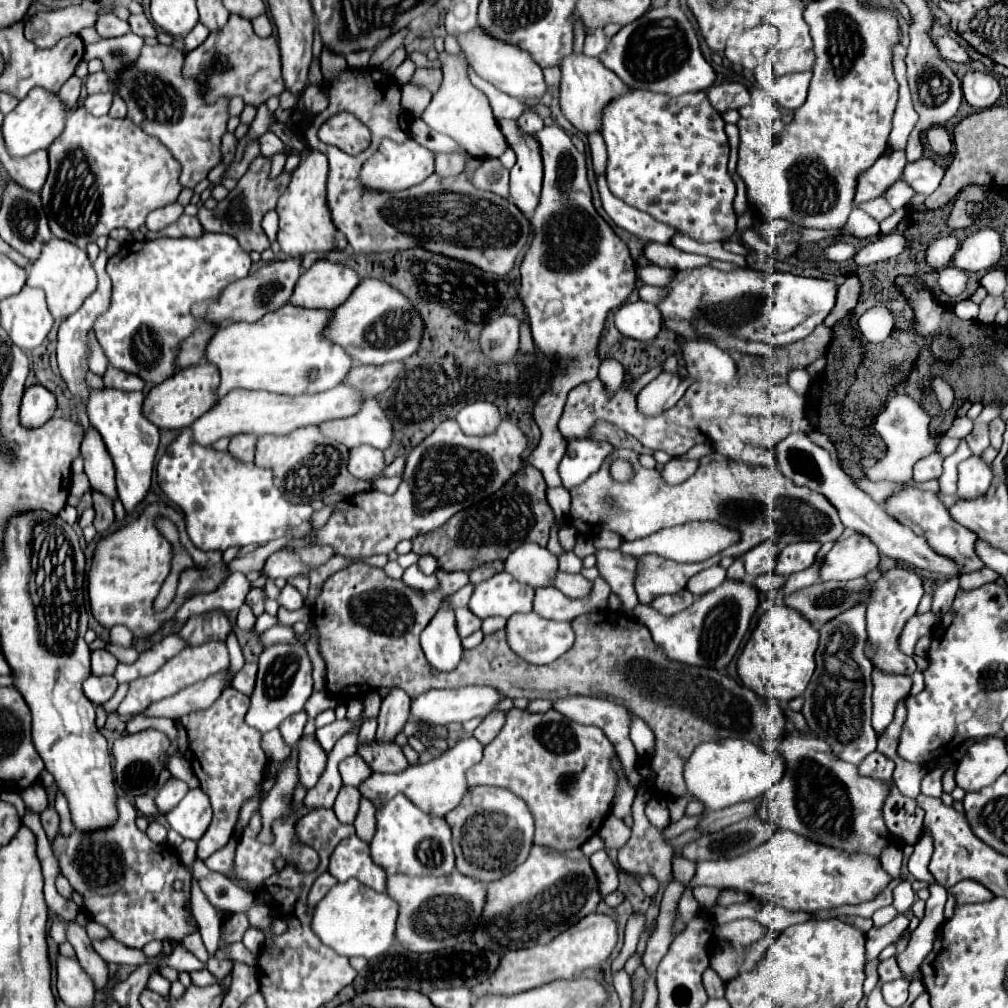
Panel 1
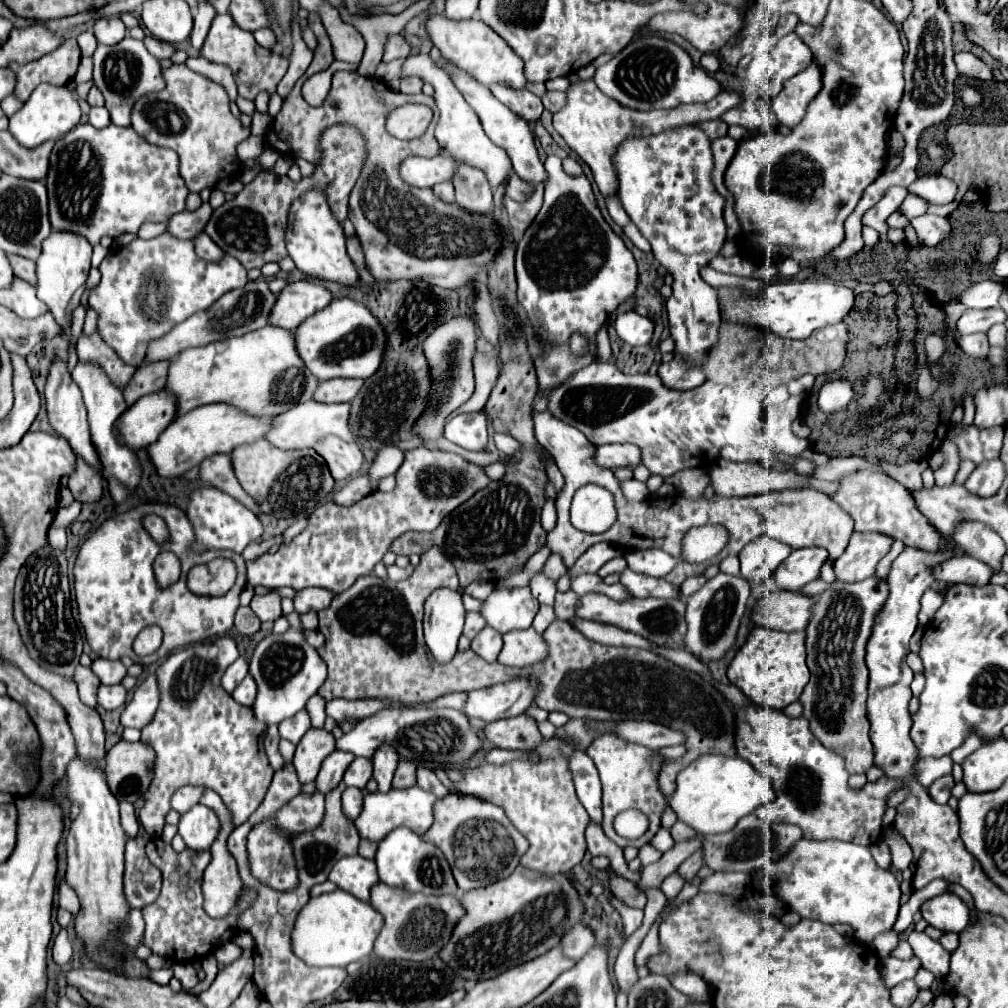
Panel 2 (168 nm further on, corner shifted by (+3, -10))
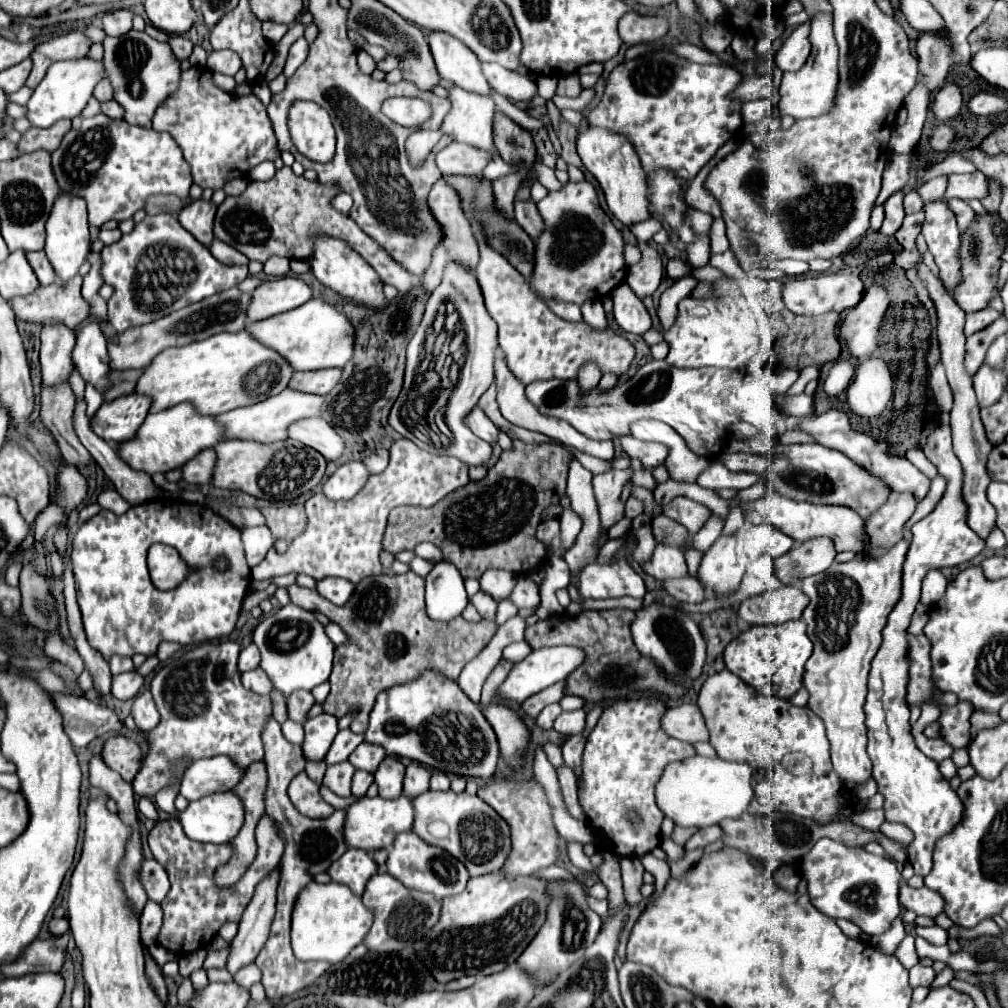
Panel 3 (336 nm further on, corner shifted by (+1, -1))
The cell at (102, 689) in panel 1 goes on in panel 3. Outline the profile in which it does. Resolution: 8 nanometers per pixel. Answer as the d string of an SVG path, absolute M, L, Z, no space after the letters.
M134 670L126 672L126 674L118 674L112 678L112 694L120 700L134 698L142 686L144 686L144 676L140 676Z

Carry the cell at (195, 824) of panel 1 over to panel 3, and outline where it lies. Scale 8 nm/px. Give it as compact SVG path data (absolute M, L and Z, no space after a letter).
M218 792L190 802L188 808L178 814L178 820L190 840L224 844L240 832L244 808L234 792Z

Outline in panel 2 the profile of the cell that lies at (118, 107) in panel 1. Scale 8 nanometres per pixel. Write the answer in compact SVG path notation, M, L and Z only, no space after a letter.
M126 37L112 47L98 45L92 59L94 59L94 83L106 99L106 109L110 111L112 123L118 127L130 125L130 111L132 103L136 101L136 95L144 95L148 91L160 91L164 87L158 59L150 55L144 43L138 39Z

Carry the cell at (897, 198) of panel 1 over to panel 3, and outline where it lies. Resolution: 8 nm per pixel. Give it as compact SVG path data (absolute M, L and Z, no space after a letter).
M936 176L932 180L928 180L924 186L918 188L918 194L922 194L924 202L932 202L932 200L940 200L946 192L948 186L948 176Z

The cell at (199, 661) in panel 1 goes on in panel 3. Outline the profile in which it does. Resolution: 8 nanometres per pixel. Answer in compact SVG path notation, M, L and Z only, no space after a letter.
M148 690L140 692L136 698L134 698L134 706L132 706L132 716L136 720L136 726L140 730L152 730L158 726L160 722L160 714L154 706L154 700L152 700L152 694Z

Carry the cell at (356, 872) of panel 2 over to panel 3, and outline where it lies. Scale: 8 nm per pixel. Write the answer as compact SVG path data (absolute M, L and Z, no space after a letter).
M346 850L342 858L338 858L330 868L328 874L334 882L346 884L354 894L362 896L366 882L378 872L376 862L364 850Z

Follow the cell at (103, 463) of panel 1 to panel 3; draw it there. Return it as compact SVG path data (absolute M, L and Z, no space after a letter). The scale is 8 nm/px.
M46 324L40 330L40 368L44 384L68 380L76 336L64 324Z

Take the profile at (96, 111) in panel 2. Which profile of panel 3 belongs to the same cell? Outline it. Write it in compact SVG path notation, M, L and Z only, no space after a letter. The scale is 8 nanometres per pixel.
M108 100L102 104L102 112L110 118L122 118L124 116L124 108L116 102L116 100Z

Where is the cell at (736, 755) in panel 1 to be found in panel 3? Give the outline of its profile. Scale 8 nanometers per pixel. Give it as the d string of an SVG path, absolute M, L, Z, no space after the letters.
M696 754L696 758L688 758L688 760L682 760L682 762L670 762L664 768L662 776L658 778L658 782L654 786L654 794L656 794L658 808L676 826L704 828L704 826L714 826L724 818L740 818L746 812L750 800L754 798L750 780L752 780L752 770L746 764L726 762L726 760L720 760L720 758L704 758L704 756Z

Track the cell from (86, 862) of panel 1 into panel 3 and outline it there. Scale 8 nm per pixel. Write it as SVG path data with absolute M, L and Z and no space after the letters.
M264 814L256 826L256 844L258 844L258 854L254 862L248 866L244 876L226 888L216 886L214 874L218 866L226 864L232 858L232 844L202 844L190 840L182 824L178 824L176 818L168 818L159 821L150 830L147 842L154 858L166 860L166 872L170 878L170 892L162 902L164 910L164 924L158 934L160 946L164 946L170 952L180 952L180 954L190 954L198 948L204 948L210 944L210 940L216 936L218 928L226 920L240 920L242 912L246 910L250 898L254 896L256 884L274 870L274 866L282 858L284 850L284 840L278 834L276 822Z

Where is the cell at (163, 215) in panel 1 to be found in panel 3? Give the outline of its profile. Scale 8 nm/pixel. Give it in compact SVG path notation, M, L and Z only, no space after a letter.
M194 200L190 202L178 216L180 224L204 246L210 246L214 240L214 214L216 206L206 200Z

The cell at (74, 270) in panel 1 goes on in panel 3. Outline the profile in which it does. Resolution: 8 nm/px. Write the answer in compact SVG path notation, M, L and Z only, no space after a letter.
M60 192L54 200L54 206L50 210L48 222L46 222L46 246L44 252L48 254L56 274L58 282L68 282L74 274L78 274L78 268L86 260L90 252L90 232L88 232L88 216L86 216L86 202L74 194Z

